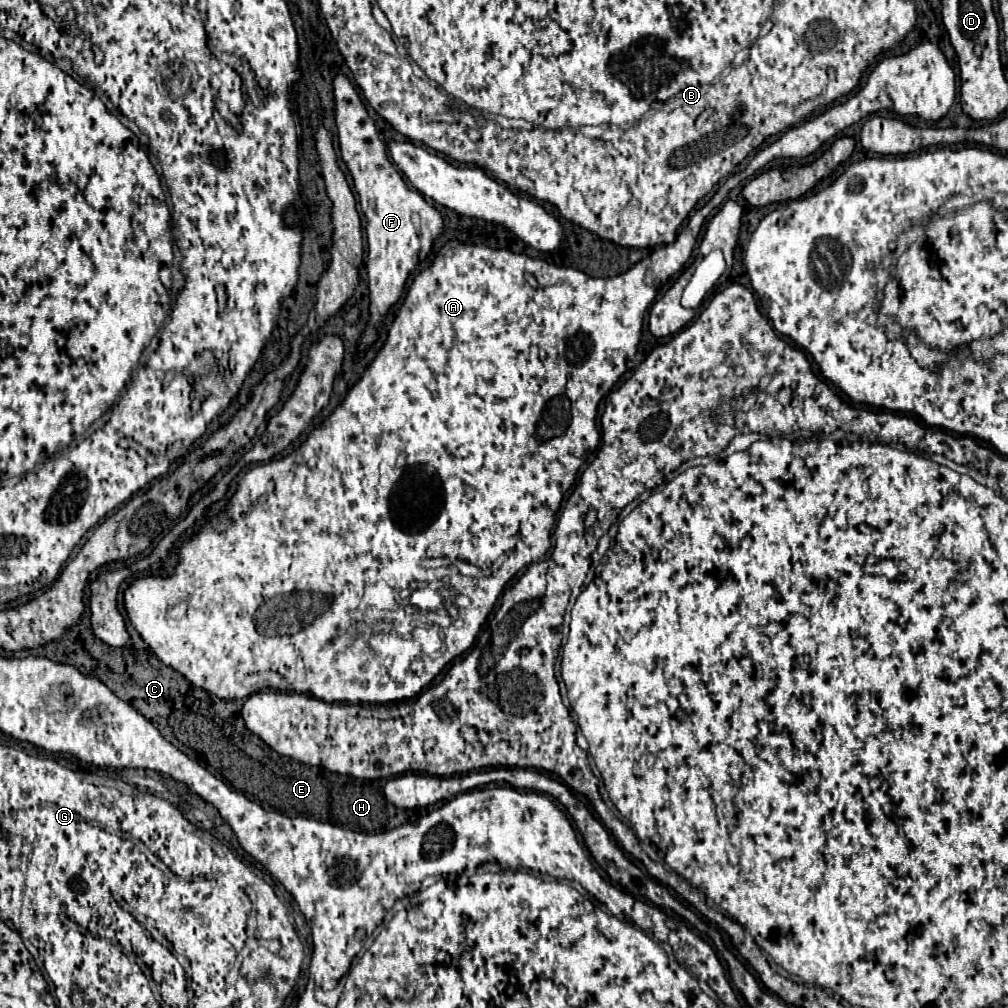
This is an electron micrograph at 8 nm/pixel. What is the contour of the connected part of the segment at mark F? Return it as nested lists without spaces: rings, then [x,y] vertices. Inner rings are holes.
[[[334,75],[334,105],[340,155],[346,163],[354,189],[360,197],[360,207],[366,217],[366,243],[368,243],[368,287],[370,287],[370,323],[362,335],[360,347],[368,347],[376,339],[376,327],[382,321],[390,305],[394,305],[402,291],[410,271],[430,253],[436,237],[442,233],[442,215],[424,201],[424,197],[408,189],[402,175],[396,171],[388,157],[388,149],[380,139],[374,121],[358,97],[354,85],[346,75]],[[414,217],[414,219],[412,219]]]

